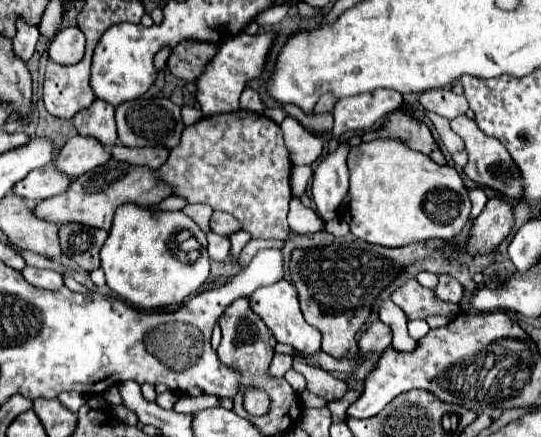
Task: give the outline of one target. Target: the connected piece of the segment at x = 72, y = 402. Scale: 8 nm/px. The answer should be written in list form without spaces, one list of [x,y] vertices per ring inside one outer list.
[[[75,391],[61,393],[57,399],[59,399],[59,401],[61,401],[61,403],[67,407],[67,409],[71,409],[73,413],[75,413],[75,411],[77,411],[77,409],[79,409],[79,407],[81,407],[85,401],[87,401],[87,399],[85,399],[81,393],[75,393]]]

